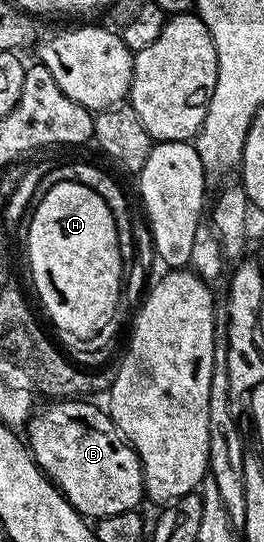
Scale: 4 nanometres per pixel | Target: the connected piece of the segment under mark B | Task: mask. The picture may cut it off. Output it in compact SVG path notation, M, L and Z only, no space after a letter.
M62 397L47 403L50 404L43 411L42 408L35 410L30 416L28 446L34 460L46 472L50 482L61 491L62 496L90 521L141 508L146 494L142 462L133 447L126 442L122 432L118 430L118 426L110 420L109 414L94 404L97 402L87 401L82 397Z

